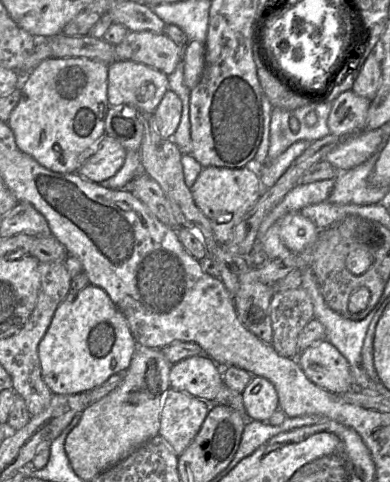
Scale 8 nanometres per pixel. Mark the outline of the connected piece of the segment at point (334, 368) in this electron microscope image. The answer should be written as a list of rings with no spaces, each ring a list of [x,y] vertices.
[[[326,339],[300,352],[296,360],[305,376],[329,393],[358,389],[354,387],[347,359]]]

